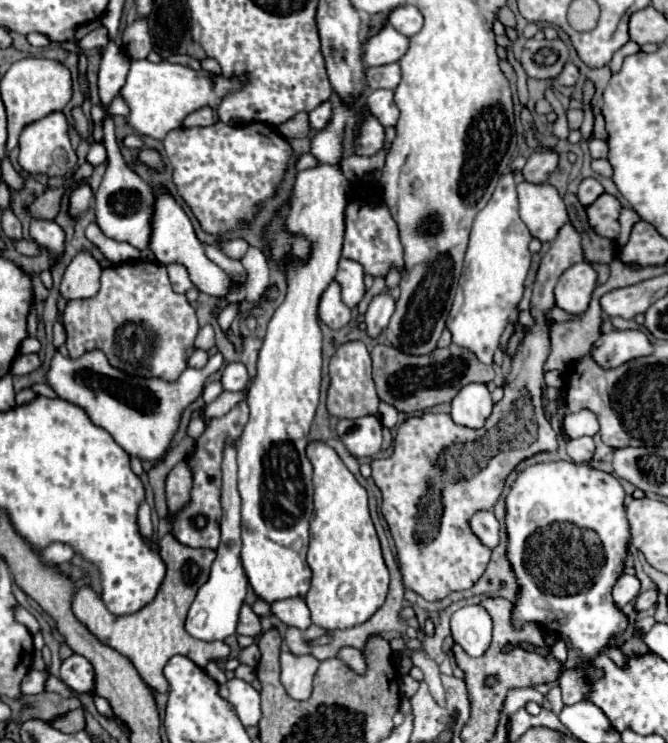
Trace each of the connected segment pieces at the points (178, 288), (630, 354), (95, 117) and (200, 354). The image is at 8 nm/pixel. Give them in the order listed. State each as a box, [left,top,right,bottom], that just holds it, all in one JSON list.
[[168,265,192,293],[590,331,652,369],[92,105,104,141],[188,349,208,369]]

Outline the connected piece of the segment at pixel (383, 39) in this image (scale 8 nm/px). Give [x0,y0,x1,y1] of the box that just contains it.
[364,23,408,67]

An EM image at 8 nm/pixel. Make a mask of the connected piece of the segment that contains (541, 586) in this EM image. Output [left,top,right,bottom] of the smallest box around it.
[506,461,630,663]

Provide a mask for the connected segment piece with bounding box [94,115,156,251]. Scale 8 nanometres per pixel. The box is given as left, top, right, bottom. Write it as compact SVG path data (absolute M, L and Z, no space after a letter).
M108 115L104 121L104 145L108 151L110 165L106 169L102 185L96 191L96 203L94 203L96 223L100 225L100 229L106 237L116 239L116 241L126 241L126 243L130 243L142 251L150 243L150 217L154 215L156 191L148 181L144 181L130 167L126 167L122 153L120 153L120 147L116 143L112 115Z

